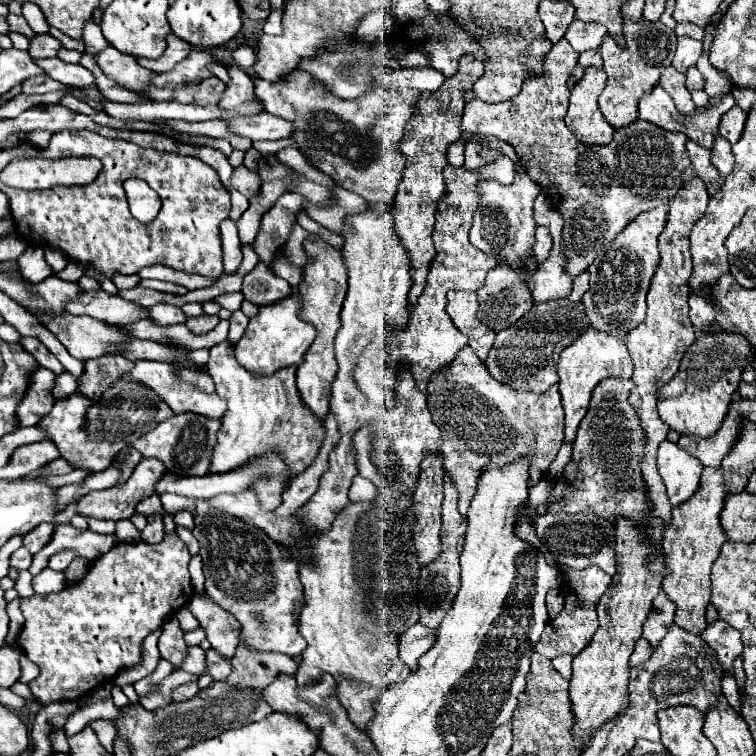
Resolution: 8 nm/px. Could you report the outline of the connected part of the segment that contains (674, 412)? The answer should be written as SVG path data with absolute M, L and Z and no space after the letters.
M731 331L701 333L695 343L685 351L677 375L659 391L659 415L661 419L681 435L709 437L713 435L729 409L731 397L741 383L741 375L747 365L753 363L755 351L751 343Z

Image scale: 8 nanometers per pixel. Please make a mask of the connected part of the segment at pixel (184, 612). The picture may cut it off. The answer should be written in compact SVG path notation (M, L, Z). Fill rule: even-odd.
M183 607L183 609L177 613L177 619L179 619L179 623L181 623L181 629L183 629L183 631L195 629L195 627L199 625L199 621L193 617L193 613L191 613L187 607Z

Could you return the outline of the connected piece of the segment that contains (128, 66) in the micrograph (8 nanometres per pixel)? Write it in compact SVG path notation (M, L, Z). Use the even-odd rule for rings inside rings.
M107 45L105 51L95 55L95 61L99 65L99 69L113 79L115 83L119 83L125 89L131 91L143 91L145 87L151 85L151 77L153 73L145 67L141 67L133 55L125 55L121 51L117 51L113 45Z

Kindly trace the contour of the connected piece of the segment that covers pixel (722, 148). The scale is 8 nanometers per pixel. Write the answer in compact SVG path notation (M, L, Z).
M721 135L717 137L717 143L713 145L711 149L711 163L715 165L715 169L725 177L733 171L733 165L735 165L735 159L733 159L733 153L731 153L731 143L727 139L723 139Z

